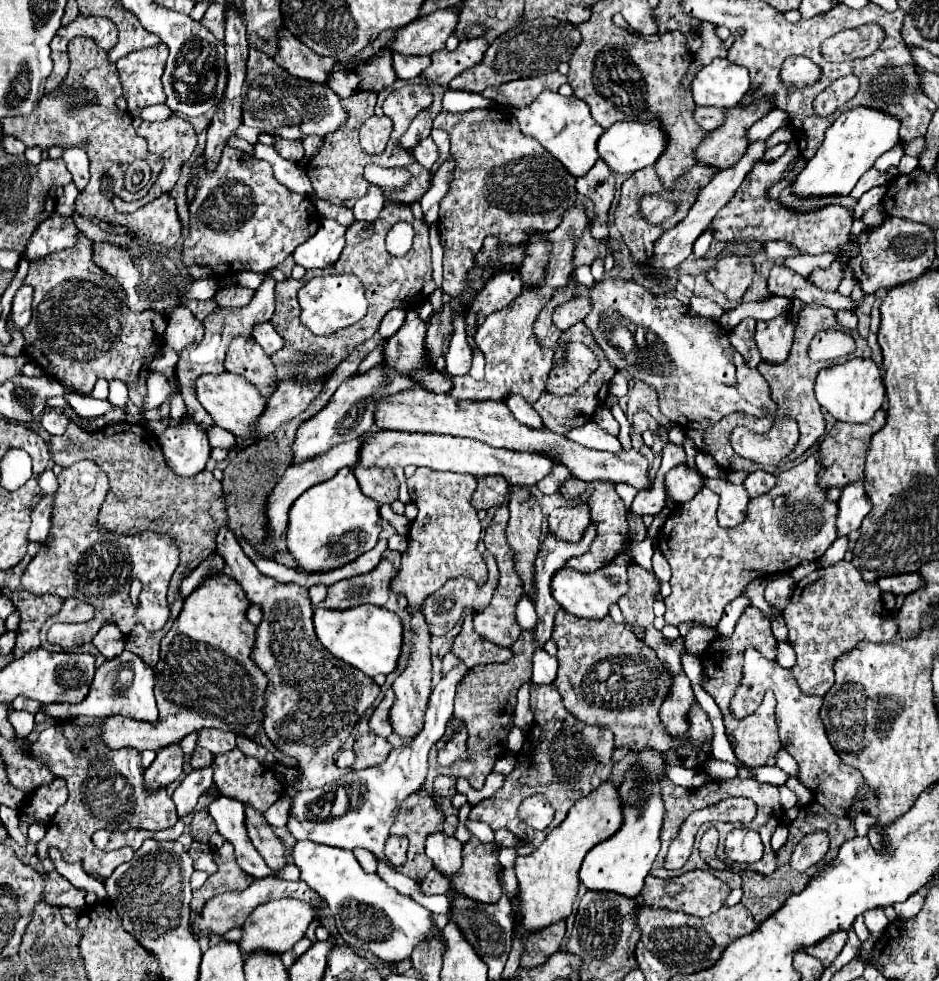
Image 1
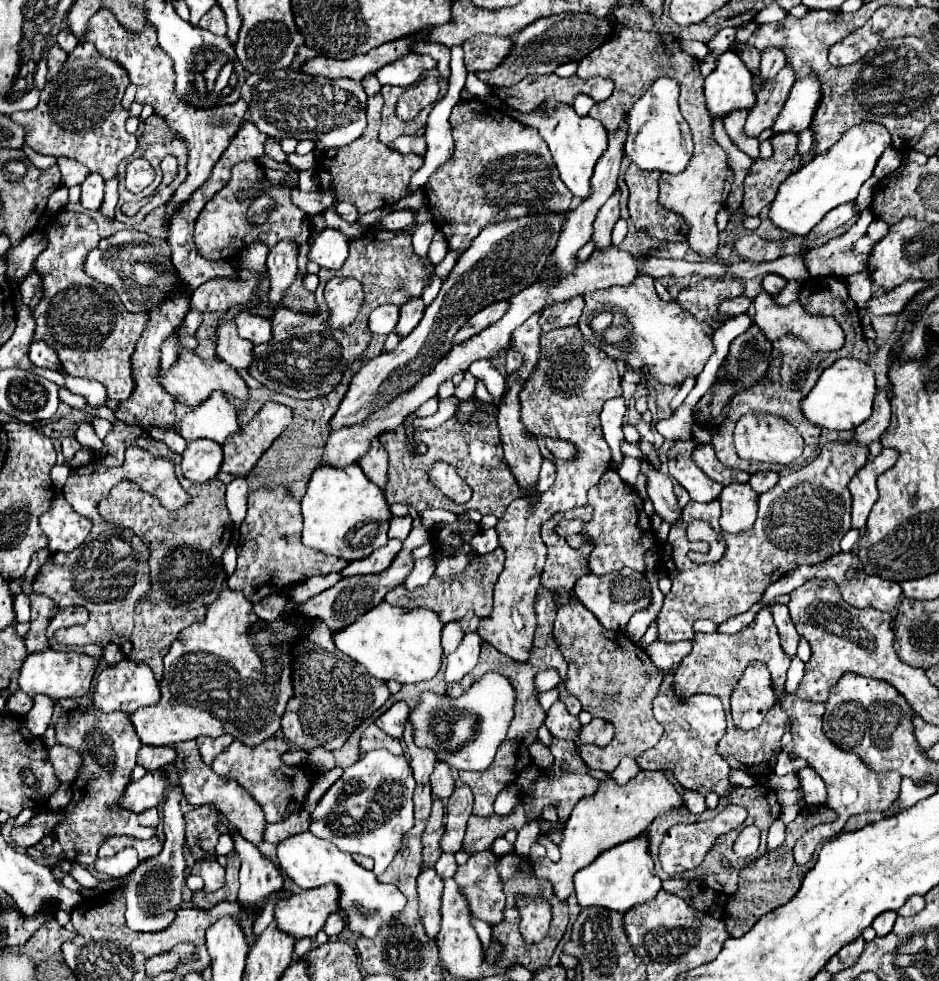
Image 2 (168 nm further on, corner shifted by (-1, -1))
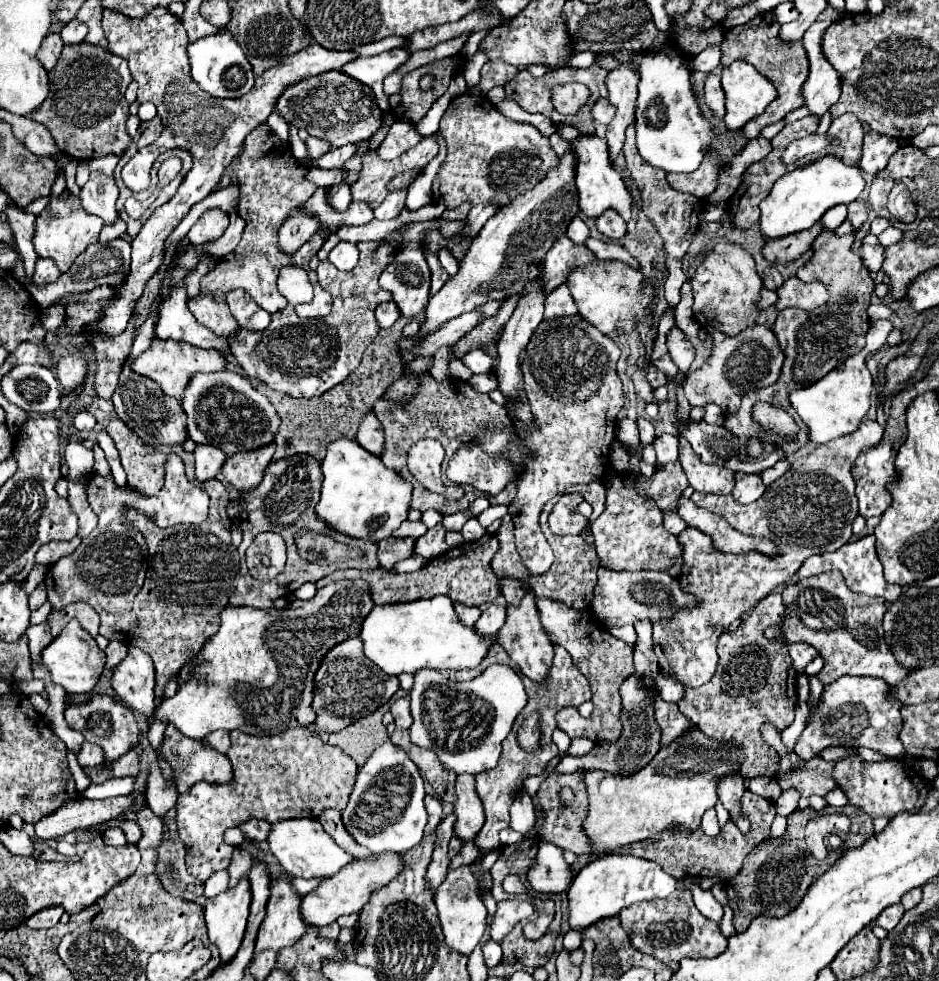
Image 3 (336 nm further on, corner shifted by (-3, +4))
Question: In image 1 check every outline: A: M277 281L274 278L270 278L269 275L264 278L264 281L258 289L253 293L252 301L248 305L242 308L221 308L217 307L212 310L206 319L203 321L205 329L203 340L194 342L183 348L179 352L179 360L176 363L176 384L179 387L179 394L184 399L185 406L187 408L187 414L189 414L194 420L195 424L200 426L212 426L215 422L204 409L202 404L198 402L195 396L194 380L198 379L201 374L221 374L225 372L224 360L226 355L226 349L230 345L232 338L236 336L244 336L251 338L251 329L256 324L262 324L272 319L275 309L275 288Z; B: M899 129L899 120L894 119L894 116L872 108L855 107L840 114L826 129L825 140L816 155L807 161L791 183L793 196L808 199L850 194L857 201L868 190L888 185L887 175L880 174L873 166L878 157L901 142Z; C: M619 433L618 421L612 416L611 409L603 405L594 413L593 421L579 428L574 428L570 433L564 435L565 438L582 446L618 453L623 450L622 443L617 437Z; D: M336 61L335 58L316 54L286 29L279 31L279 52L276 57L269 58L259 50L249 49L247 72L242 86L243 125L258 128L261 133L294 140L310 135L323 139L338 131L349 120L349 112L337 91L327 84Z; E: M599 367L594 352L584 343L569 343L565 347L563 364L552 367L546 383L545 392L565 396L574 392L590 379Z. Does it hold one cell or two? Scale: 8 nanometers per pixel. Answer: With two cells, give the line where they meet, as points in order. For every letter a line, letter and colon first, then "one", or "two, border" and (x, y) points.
A: one
B: two, border (872, 166), (855, 183), (849, 193)
C: two, border (593, 421), (605, 429), (616, 437)
D: two, border (273, 58), (283, 69), (293, 75), (318, 83), (326, 83)
E: one

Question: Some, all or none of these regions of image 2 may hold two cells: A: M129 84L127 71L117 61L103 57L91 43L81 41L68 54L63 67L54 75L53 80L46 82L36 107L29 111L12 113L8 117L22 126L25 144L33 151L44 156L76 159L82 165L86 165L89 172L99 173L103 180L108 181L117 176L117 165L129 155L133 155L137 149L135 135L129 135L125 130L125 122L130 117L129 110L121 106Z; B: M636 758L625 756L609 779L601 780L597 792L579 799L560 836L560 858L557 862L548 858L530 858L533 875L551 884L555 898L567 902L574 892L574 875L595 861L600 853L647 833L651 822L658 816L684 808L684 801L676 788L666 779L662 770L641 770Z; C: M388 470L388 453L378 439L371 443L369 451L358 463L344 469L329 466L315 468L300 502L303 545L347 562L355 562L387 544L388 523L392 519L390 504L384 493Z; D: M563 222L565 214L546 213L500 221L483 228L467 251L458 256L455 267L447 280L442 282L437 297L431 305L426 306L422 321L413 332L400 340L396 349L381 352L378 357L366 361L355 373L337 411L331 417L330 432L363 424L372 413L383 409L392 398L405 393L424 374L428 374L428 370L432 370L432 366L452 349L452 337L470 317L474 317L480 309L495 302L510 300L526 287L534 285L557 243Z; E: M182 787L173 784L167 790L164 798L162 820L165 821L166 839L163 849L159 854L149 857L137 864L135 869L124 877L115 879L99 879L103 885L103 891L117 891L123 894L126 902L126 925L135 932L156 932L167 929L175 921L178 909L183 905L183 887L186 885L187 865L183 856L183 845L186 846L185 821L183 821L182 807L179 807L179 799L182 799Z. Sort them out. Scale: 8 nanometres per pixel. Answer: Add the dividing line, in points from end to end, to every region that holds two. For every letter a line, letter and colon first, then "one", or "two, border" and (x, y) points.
A: one
B: two, border (640, 770), (623, 784), (619, 784), (612, 778), (609, 778)
C: two, border (358, 463), (362, 473), (383, 490)
D: one
E: one

